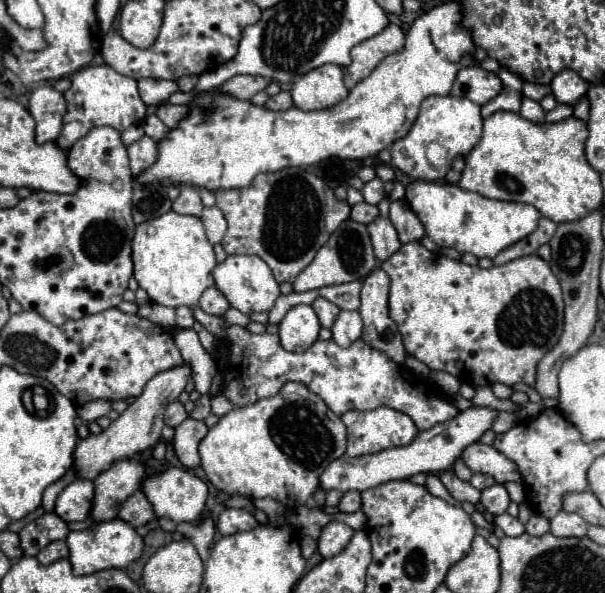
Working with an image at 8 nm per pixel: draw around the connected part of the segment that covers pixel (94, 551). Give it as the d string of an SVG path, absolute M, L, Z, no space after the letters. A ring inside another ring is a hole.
M121 519L97 523L91 529L83 529L83 531L71 531L67 535L65 543L67 543L69 553L71 553L69 561L71 561L75 575L89 575L95 571L111 569L111 567L125 569L131 561L139 559L143 553L143 539L129 523L125 523Z

